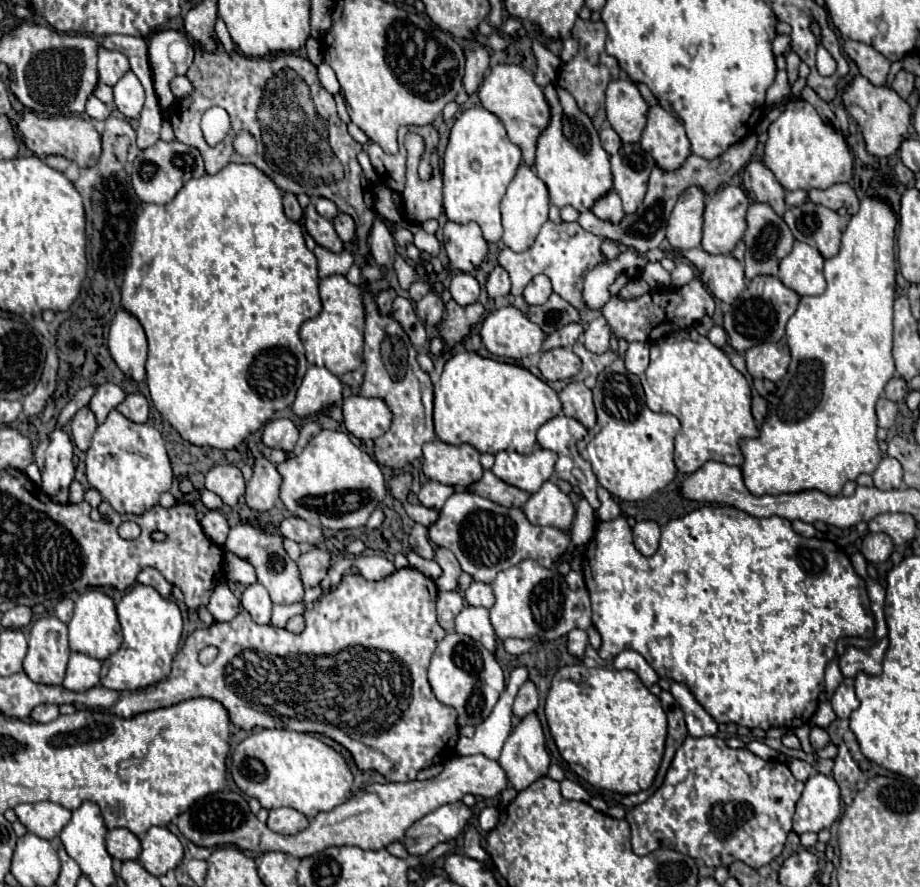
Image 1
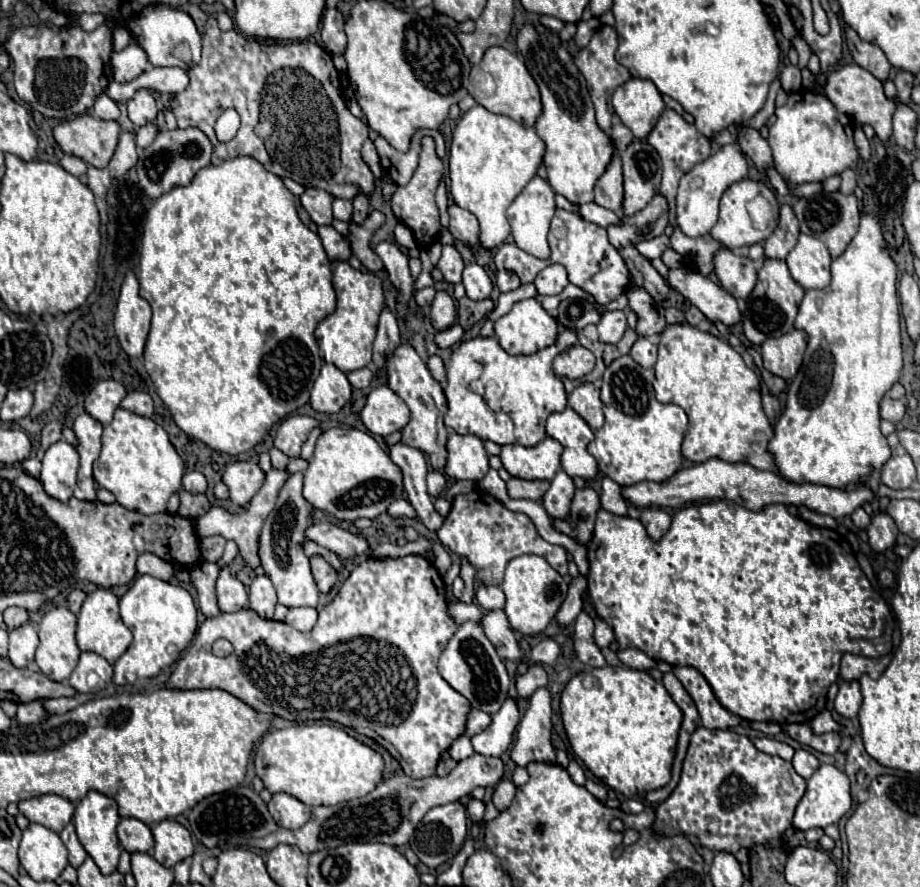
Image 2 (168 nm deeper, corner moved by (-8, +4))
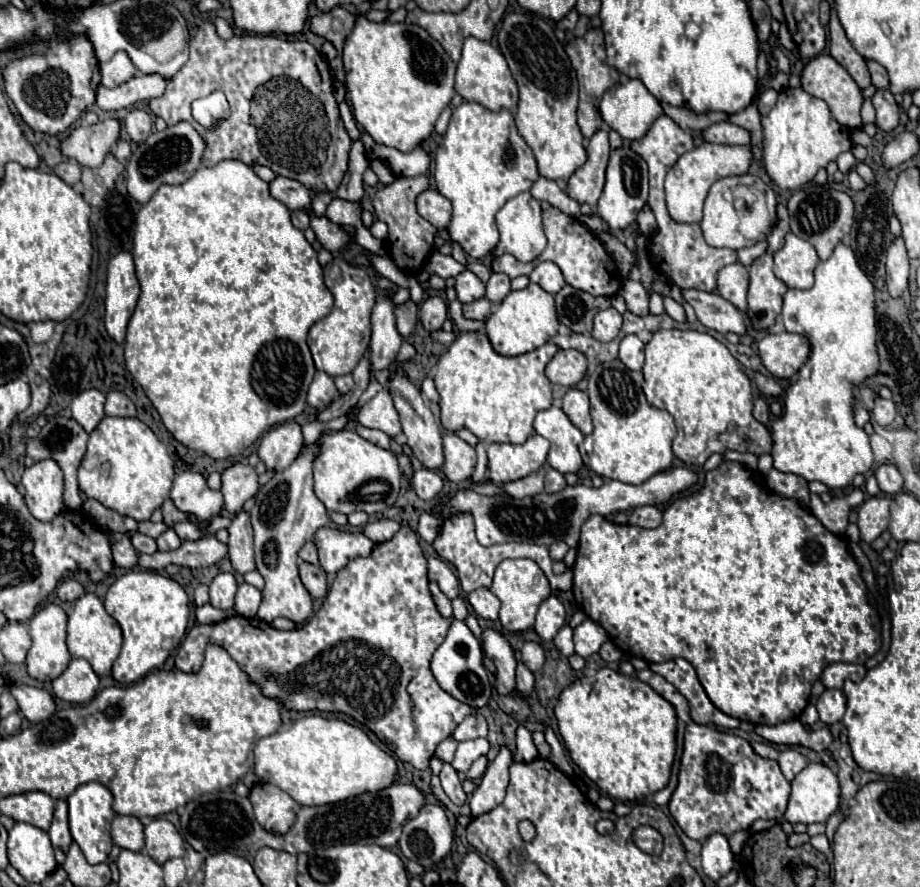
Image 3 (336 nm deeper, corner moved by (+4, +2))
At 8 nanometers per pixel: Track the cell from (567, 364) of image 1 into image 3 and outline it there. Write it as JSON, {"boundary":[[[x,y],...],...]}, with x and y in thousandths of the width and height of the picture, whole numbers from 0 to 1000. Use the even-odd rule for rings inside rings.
{"boundary":[[[607,393],[600,407],[593,411],[593,425],[600,432],[624,436],[637,423],[637,402],[626,393]]]}

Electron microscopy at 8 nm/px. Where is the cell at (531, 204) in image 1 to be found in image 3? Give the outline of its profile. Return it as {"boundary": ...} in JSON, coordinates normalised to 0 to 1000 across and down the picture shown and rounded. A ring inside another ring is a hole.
{"boundary":[[[574,215],[557,222],[539,242],[539,254],[543,260],[543,274],[539,278],[539,285],[554,285],[559,287],[563,294],[574,297],[580,294],[593,278],[593,265],[589,260],[589,236],[587,236],[587,227],[580,224]]]}

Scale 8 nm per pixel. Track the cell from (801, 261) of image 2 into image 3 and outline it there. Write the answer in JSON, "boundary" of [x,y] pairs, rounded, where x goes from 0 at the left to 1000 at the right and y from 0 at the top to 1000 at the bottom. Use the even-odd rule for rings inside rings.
{"boundary":[[[857,263],[852,278],[841,285],[841,310],[861,326],[880,326],[885,321],[885,303],[889,294],[891,292],[880,274],[876,274],[874,269],[867,269],[863,263]]]}

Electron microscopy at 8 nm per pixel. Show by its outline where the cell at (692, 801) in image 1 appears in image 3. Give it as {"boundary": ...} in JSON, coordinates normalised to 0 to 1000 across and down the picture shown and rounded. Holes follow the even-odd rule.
{"boundary":[[[748,815],[737,885],[726,903],[726,912],[750,946],[765,950],[776,939],[796,944],[802,937],[813,937],[822,923],[846,923],[854,914],[857,899],[859,883],[843,858],[824,853],[815,838],[802,829]]]}

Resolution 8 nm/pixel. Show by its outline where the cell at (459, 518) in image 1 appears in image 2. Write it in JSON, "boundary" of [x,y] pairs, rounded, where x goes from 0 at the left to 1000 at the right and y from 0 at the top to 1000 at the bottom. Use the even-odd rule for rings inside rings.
{"boundary":[[[522,551],[509,558],[498,558],[493,563],[491,574],[483,585],[483,592],[476,599],[476,608],[491,623],[509,630],[509,635],[517,641],[517,651],[526,660],[543,660],[550,637],[559,628],[565,628],[572,623],[591,628],[609,648],[617,646],[617,623],[613,617],[591,610],[580,596],[580,590],[576,587],[574,581],[550,574],[543,565],[539,565],[535,558]]]}

